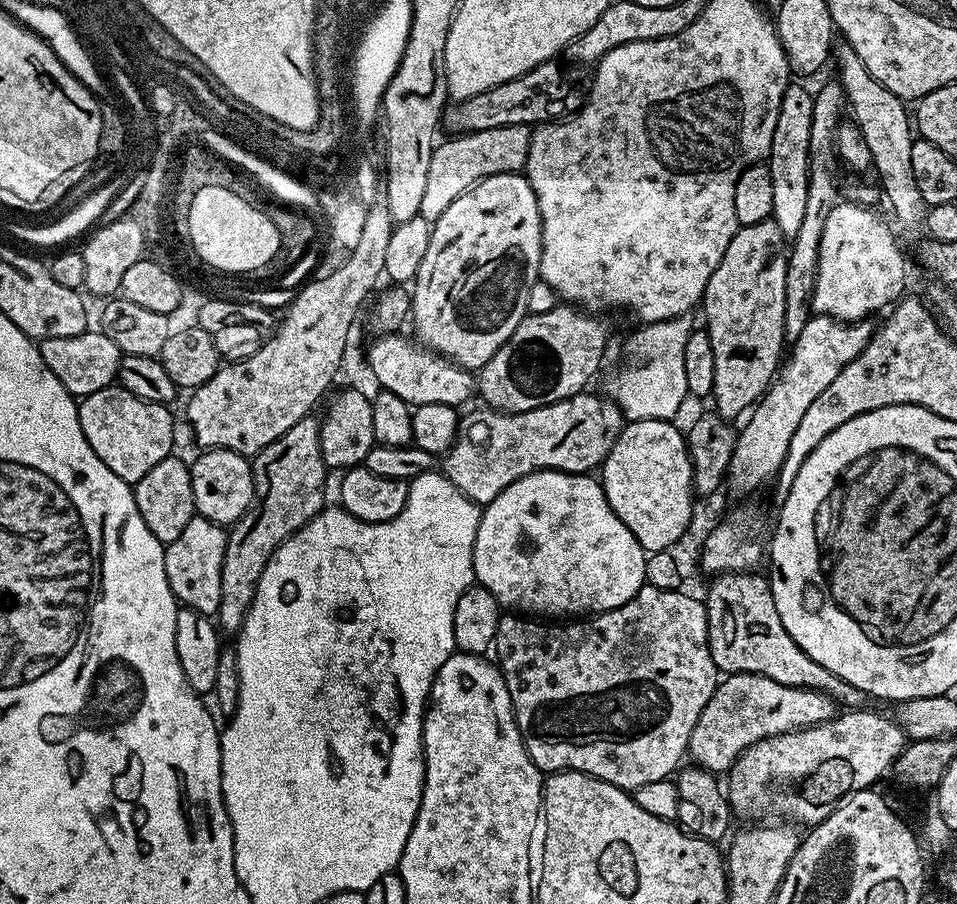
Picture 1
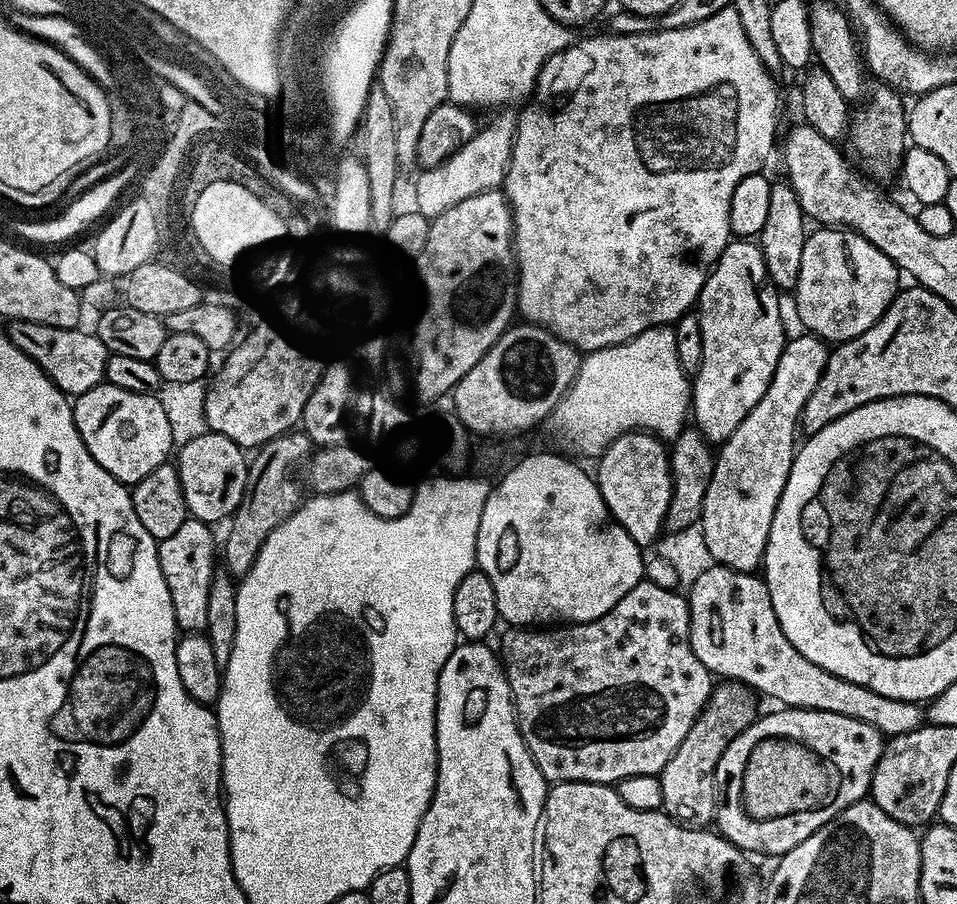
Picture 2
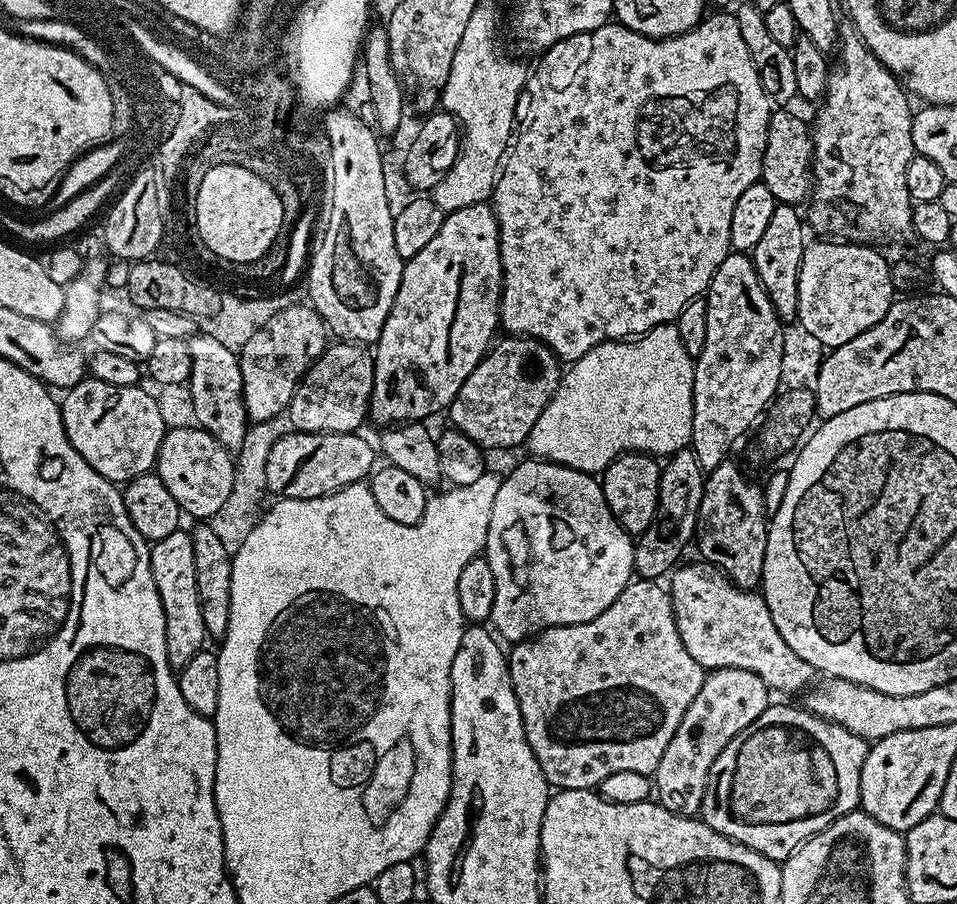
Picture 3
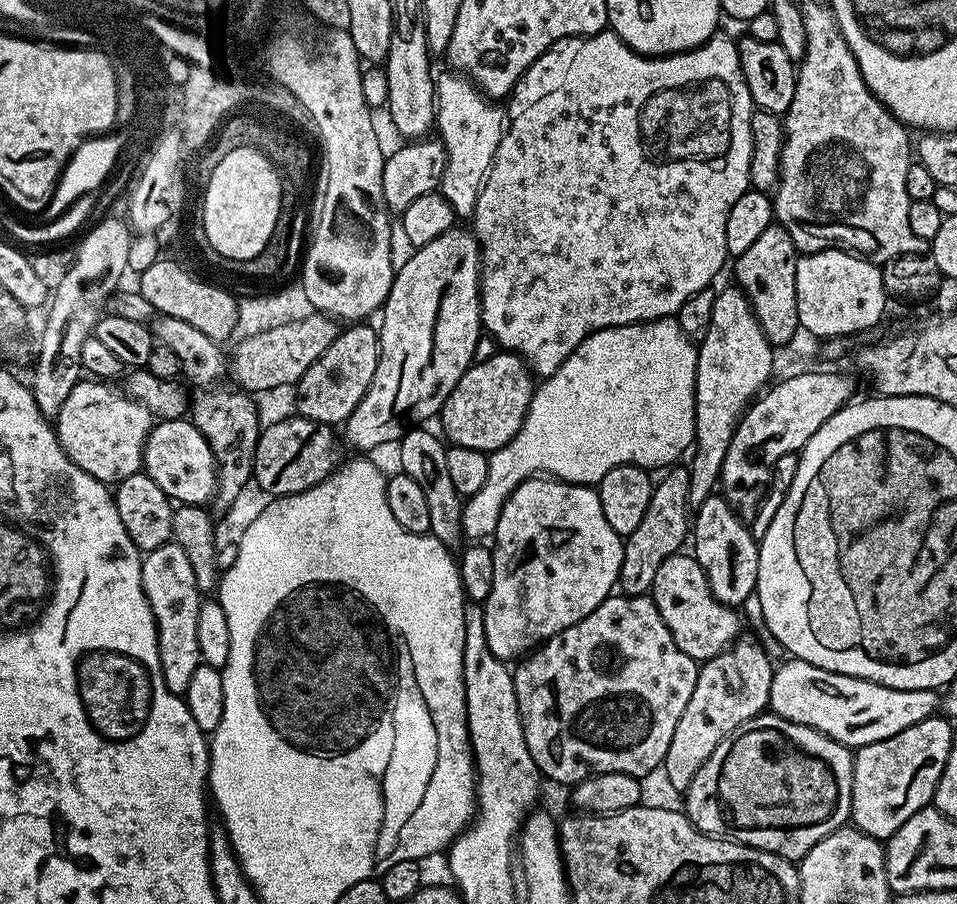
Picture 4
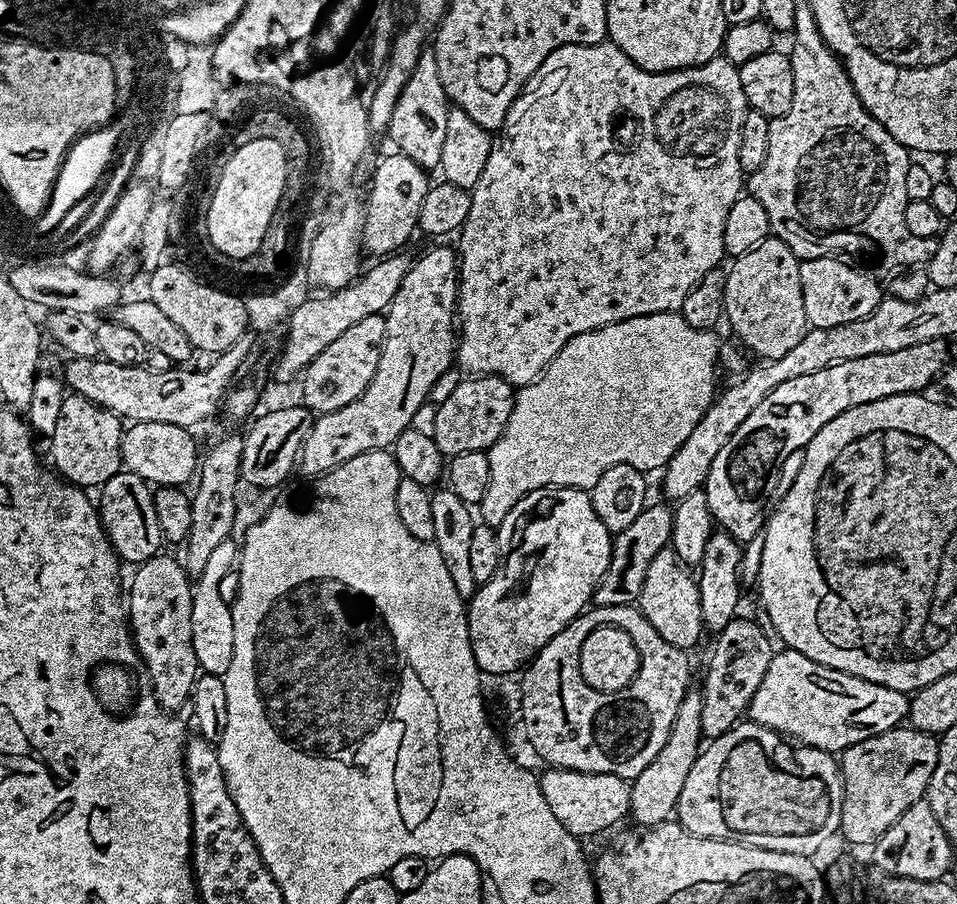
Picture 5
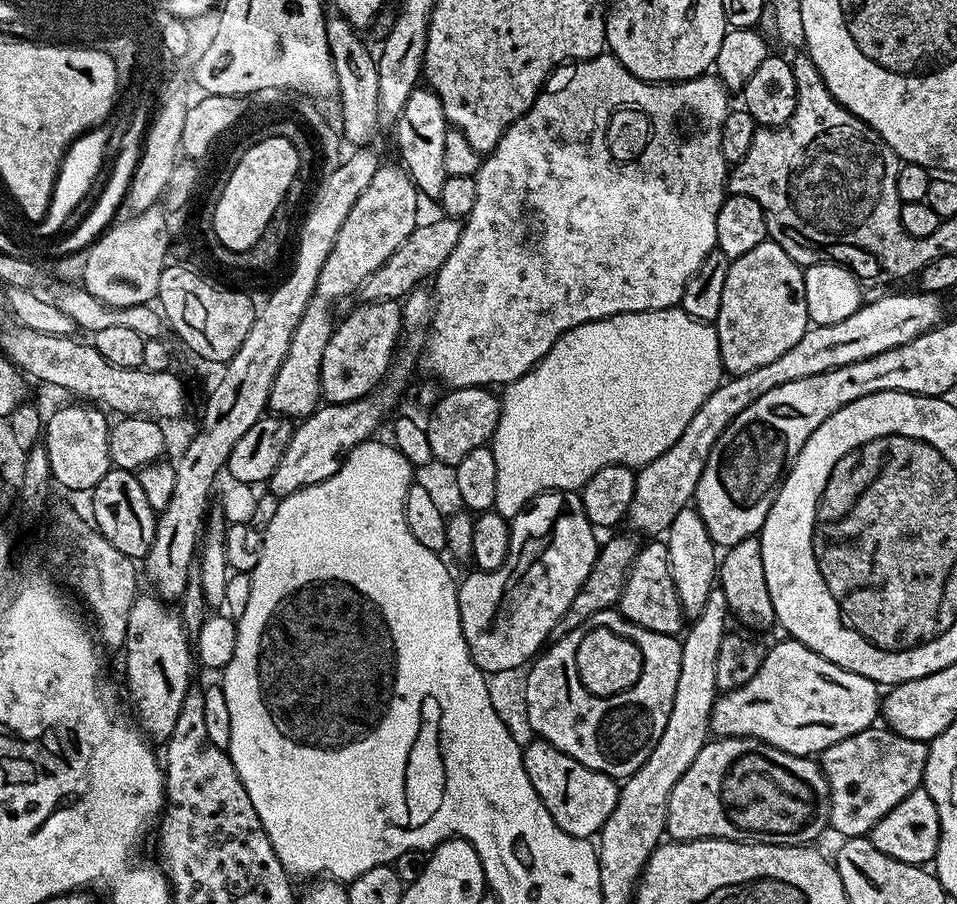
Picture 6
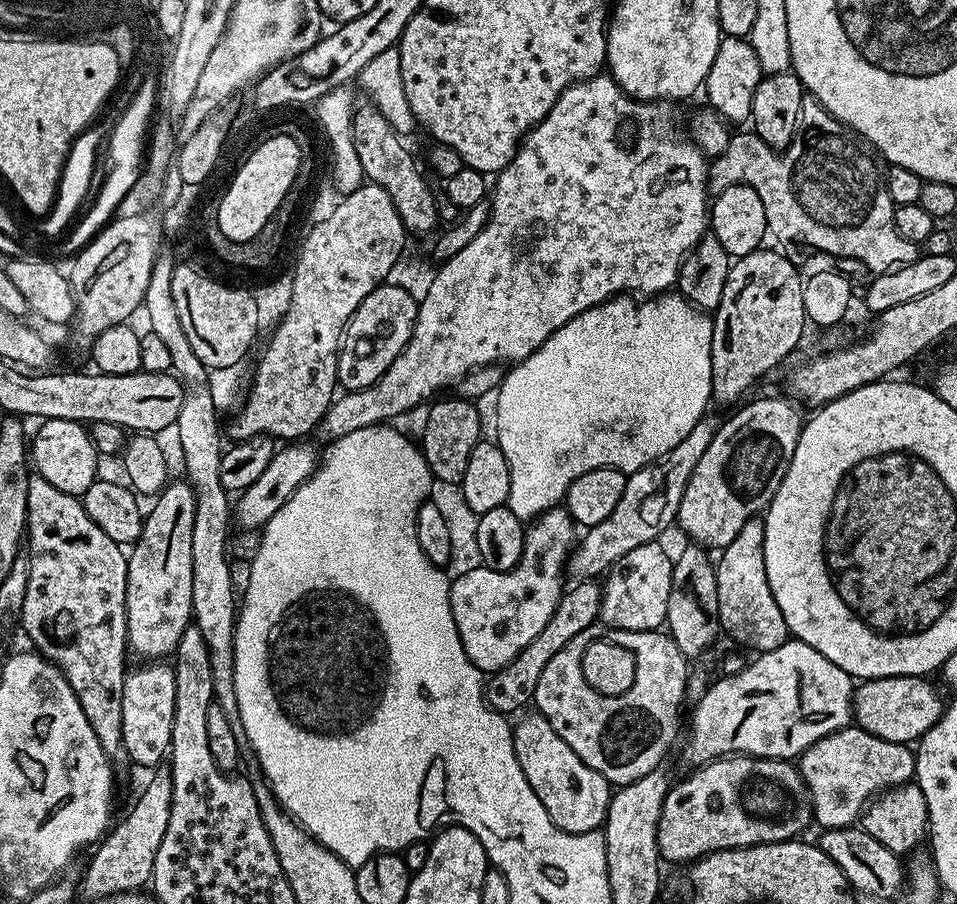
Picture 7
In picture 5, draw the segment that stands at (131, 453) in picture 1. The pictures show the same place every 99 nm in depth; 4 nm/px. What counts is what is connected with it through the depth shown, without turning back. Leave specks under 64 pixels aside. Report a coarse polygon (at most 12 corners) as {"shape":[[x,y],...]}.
{"shape":[[65,395],[50,449],[85,490],[121,471],[122,420]]}

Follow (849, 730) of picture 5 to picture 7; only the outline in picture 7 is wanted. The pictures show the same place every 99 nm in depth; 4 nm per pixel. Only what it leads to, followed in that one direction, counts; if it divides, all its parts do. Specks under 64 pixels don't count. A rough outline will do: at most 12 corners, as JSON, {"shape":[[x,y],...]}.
{"shape":[[795,638],[695,701],[688,766],[795,761],[854,680]]}

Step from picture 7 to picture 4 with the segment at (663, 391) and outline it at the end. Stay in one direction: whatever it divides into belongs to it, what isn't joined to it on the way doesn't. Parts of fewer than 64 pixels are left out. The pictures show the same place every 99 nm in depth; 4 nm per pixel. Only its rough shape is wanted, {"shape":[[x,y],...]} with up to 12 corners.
{"shape":[[679,319],[592,332],[467,497],[495,529],[545,468],[599,485],[696,439]]}

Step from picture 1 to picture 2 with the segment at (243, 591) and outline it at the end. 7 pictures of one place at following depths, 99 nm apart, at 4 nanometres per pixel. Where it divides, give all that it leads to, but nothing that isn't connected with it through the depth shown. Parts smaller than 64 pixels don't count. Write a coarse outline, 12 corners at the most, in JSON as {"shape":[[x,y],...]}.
{"shape":[[293,430],[261,444],[222,540],[243,578],[268,535],[302,503],[288,471],[314,445]]}

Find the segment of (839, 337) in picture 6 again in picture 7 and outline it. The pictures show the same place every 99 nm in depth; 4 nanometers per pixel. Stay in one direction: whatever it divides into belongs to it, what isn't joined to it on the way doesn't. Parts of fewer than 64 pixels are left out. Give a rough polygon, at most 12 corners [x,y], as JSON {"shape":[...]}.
{"shape":[[705,414],[670,454],[631,473],[614,511],[579,537],[573,581],[676,524],[718,420]]}

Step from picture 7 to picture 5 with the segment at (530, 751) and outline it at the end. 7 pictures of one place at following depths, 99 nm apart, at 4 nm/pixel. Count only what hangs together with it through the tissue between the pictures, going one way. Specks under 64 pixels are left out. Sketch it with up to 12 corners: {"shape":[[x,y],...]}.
{"shape":[[549,767],[538,779],[571,836],[629,815],[631,781]]}

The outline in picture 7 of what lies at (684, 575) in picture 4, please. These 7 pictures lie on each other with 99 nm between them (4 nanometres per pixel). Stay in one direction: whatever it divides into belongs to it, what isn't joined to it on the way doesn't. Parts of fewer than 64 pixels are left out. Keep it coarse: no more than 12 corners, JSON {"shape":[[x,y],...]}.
{"shape":[[653,542],[602,580],[600,620],[655,632],[666,624],[673,557]]}

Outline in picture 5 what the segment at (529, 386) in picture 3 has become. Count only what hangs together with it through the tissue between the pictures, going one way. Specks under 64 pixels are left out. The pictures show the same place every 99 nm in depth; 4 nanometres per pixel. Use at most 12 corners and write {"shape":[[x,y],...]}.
{"shape":[[464,381],[430,435],[444,458],[487,452],[508,428],[514,389]]}

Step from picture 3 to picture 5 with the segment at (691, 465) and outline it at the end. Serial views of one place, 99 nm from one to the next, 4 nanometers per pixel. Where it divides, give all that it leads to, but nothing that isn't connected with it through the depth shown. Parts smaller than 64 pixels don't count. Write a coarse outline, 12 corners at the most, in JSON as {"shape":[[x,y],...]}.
{"shape":[[649,503],[615,533],[595,607],[635,605],[654,554],[669,547],[672,508]]}

